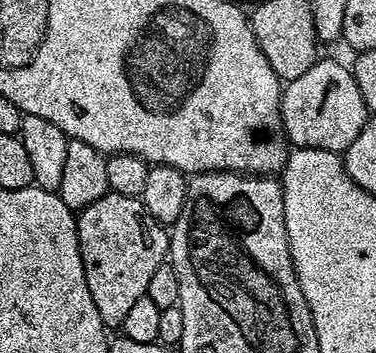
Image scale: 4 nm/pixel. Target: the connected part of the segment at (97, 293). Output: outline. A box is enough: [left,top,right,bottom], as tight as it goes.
[78,192,170,329]

